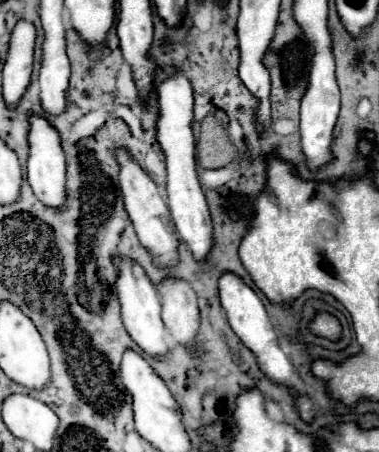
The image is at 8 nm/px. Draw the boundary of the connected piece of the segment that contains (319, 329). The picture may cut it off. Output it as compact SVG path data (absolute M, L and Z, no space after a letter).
M319 311L315 315L315 319L309 323L309 331L315 335L315 337L323 337L323 339L329 339L329 341L339 341L341 339L341 321L333 315L333 313L327 313L327 311Z

